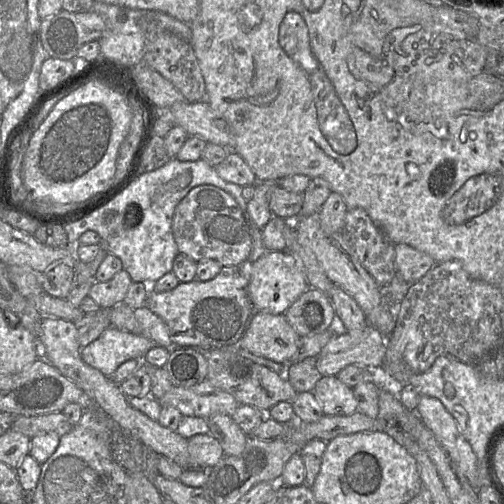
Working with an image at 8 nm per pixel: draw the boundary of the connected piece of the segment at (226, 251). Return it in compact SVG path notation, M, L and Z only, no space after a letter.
M211 184L194 187L176 206L172 232L180 254L196 263L215 260L223 267L246 261L252 249L252 221L234 197Z

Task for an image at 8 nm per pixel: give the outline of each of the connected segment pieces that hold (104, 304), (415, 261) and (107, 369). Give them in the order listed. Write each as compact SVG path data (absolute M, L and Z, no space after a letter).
M122 269L107 282L95 282L91 286L88 296L90 296L100 308L109 309L123 303L132 282L130 275Z
M407 244L395 246L396 274L411 284L420 280L436 264L437 262L429 255Z
M107 328L96 340L80 348L83 361L111 377L125 361L143 359L147 351L158 346L154 341L141 335Z

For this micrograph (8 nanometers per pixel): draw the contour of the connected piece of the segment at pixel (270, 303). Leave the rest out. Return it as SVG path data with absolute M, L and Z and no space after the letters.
M267 251L248 270L248 296L256 311L283 314L308 288L305 272L298 259L289 251Z

